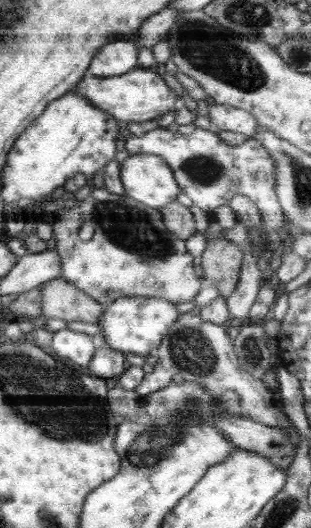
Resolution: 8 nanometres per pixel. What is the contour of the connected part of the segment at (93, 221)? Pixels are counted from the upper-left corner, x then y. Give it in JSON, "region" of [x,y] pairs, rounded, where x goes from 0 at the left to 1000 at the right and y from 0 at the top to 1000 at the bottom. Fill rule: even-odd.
{"region":[[[299,356],[289,371],[270,375],[251,390],[199,396],[180,415],[158,413],[158,419],[180,455],[177,477],[190,487],[193,525],[338,581],[379,563],[428,561],[524,564],[566,576],[585,574],[621,568],[659,540],[640,511],[617,500],[621,487],[601,477],[595,458],[534,434],[511,398],[457,388],[408,369],[379,371],[338,356]],[[277,426],[302,434],[302,443],[289,455],[260,455],[251,438]]]}

